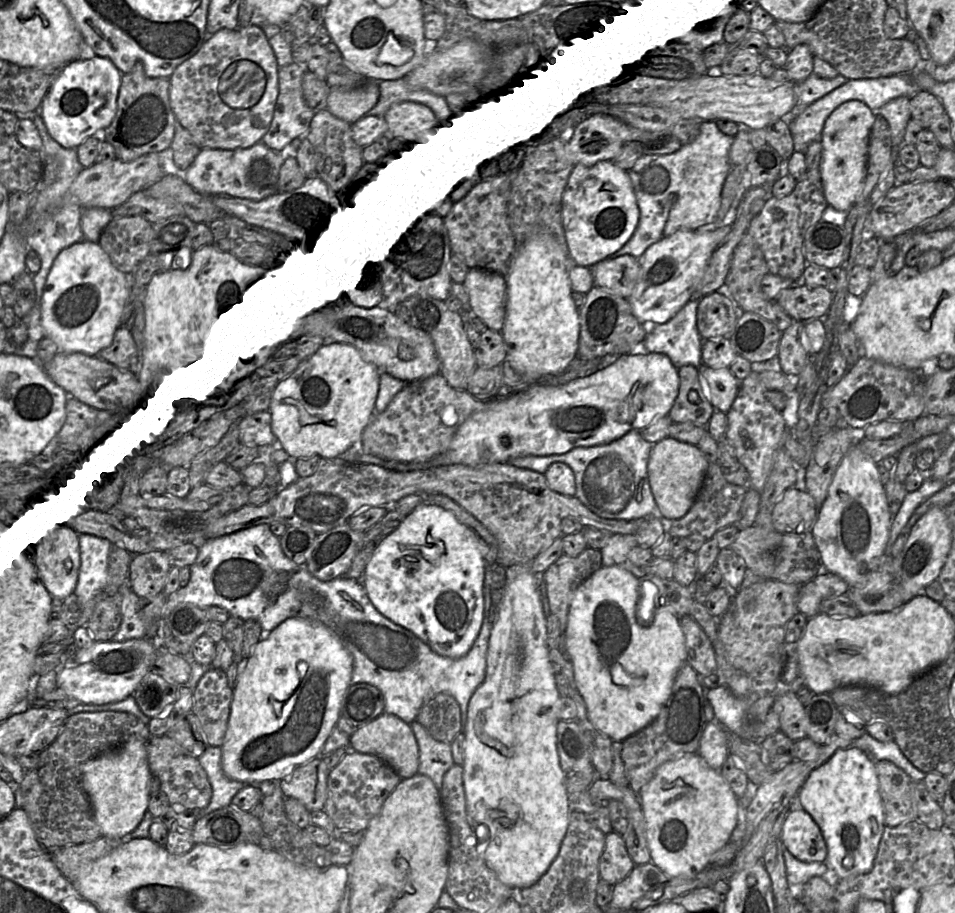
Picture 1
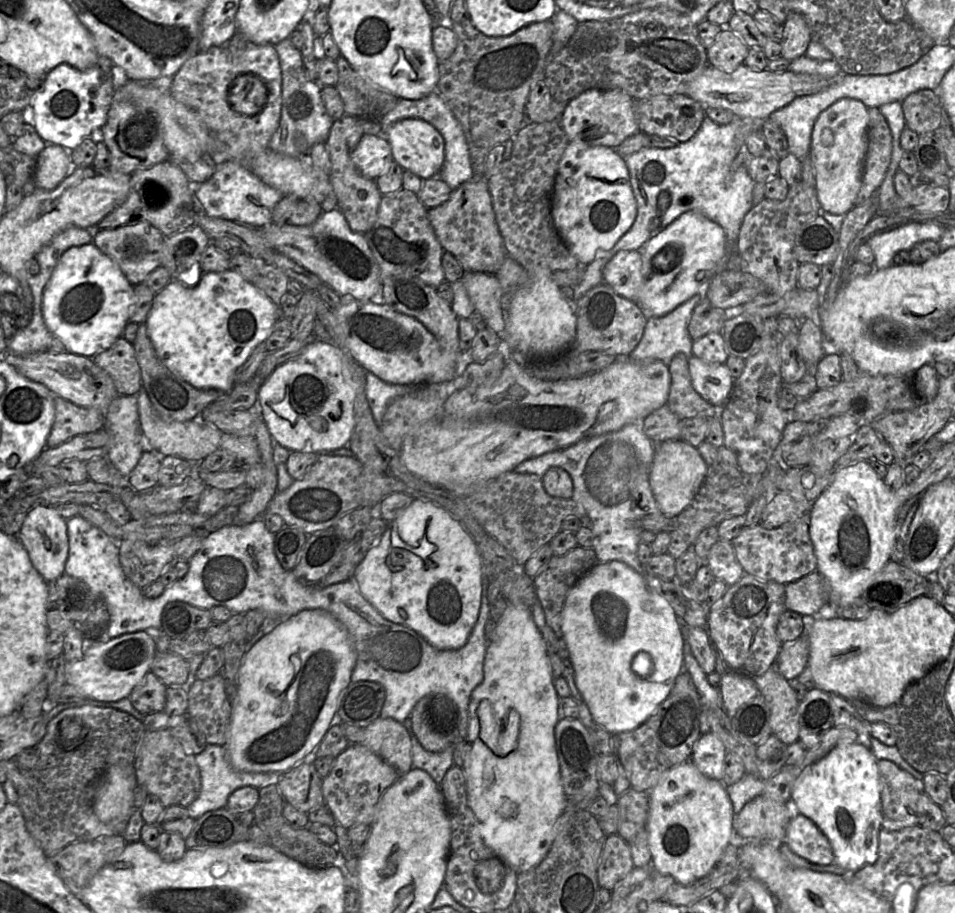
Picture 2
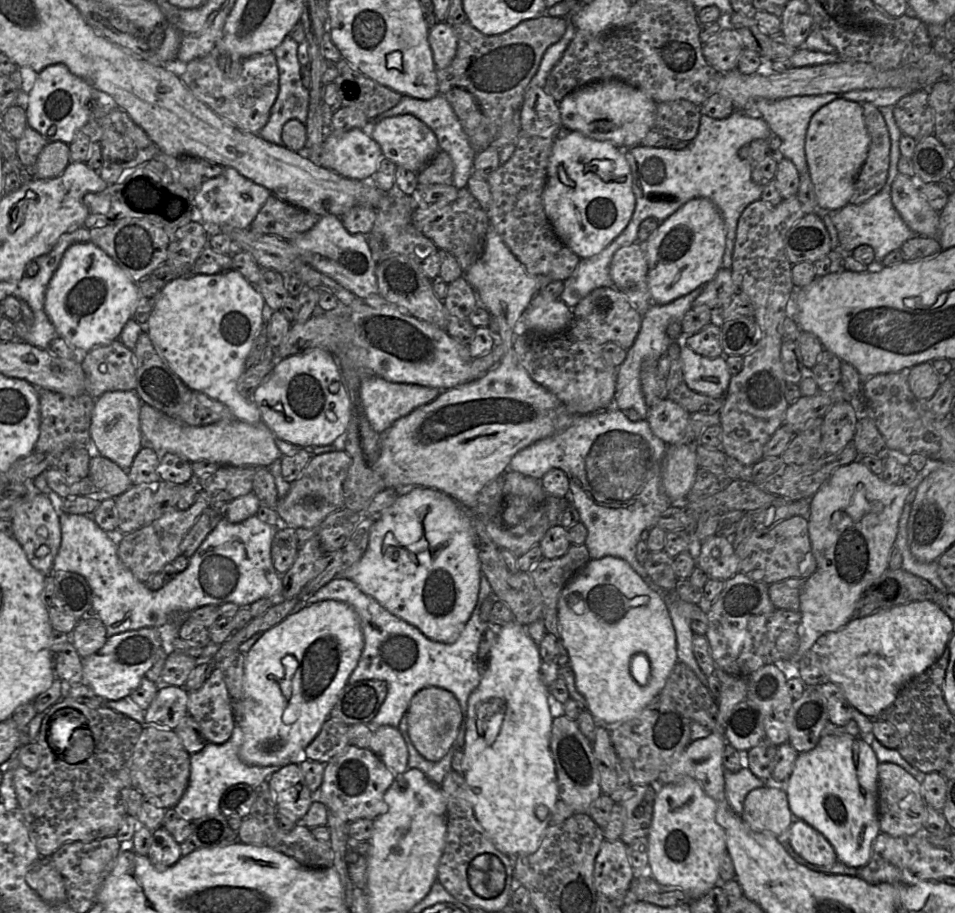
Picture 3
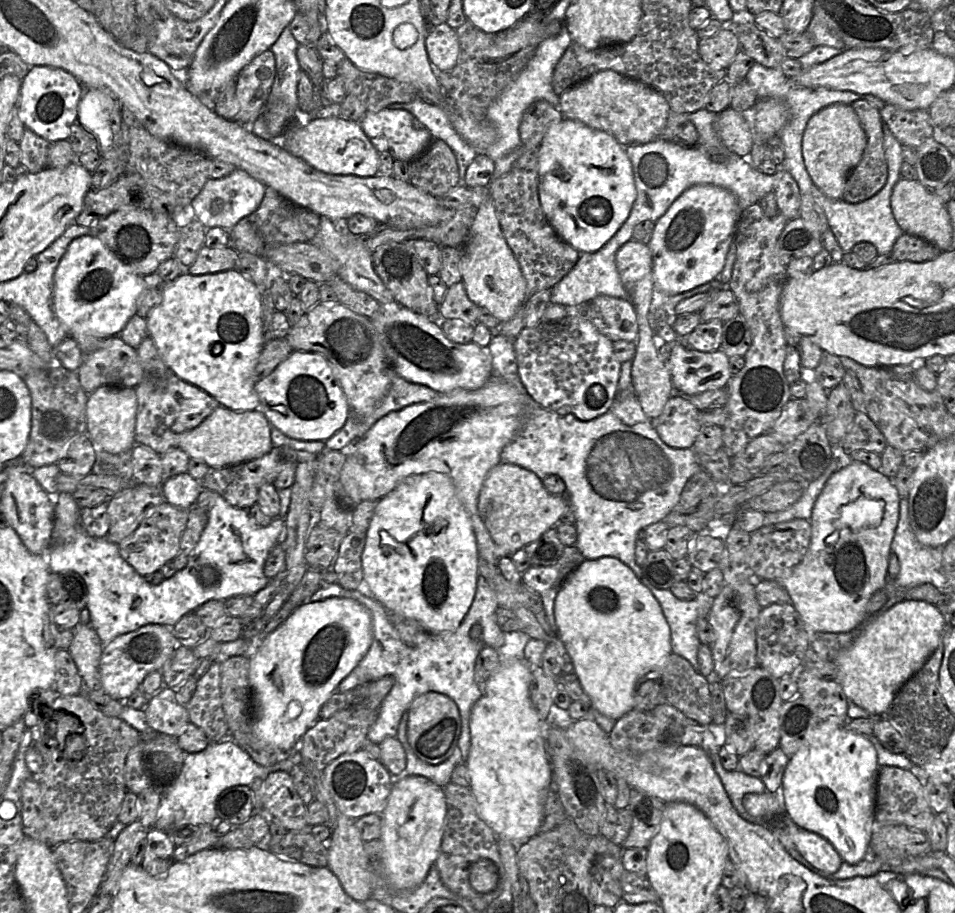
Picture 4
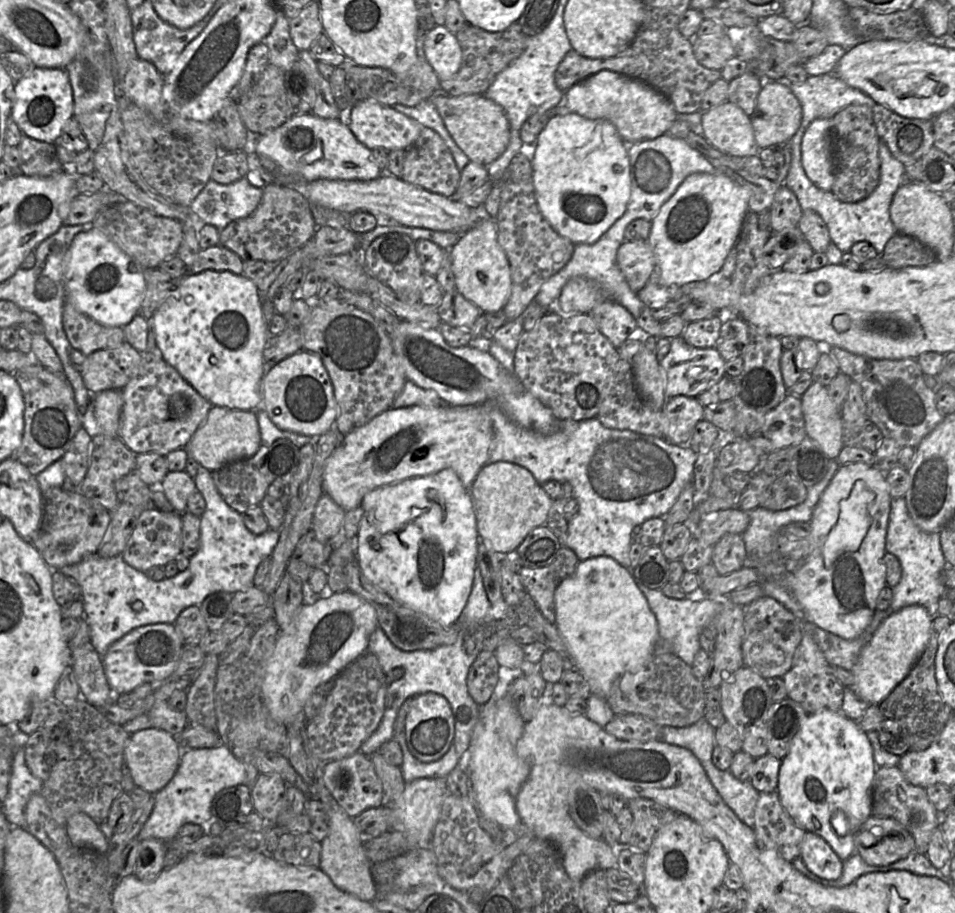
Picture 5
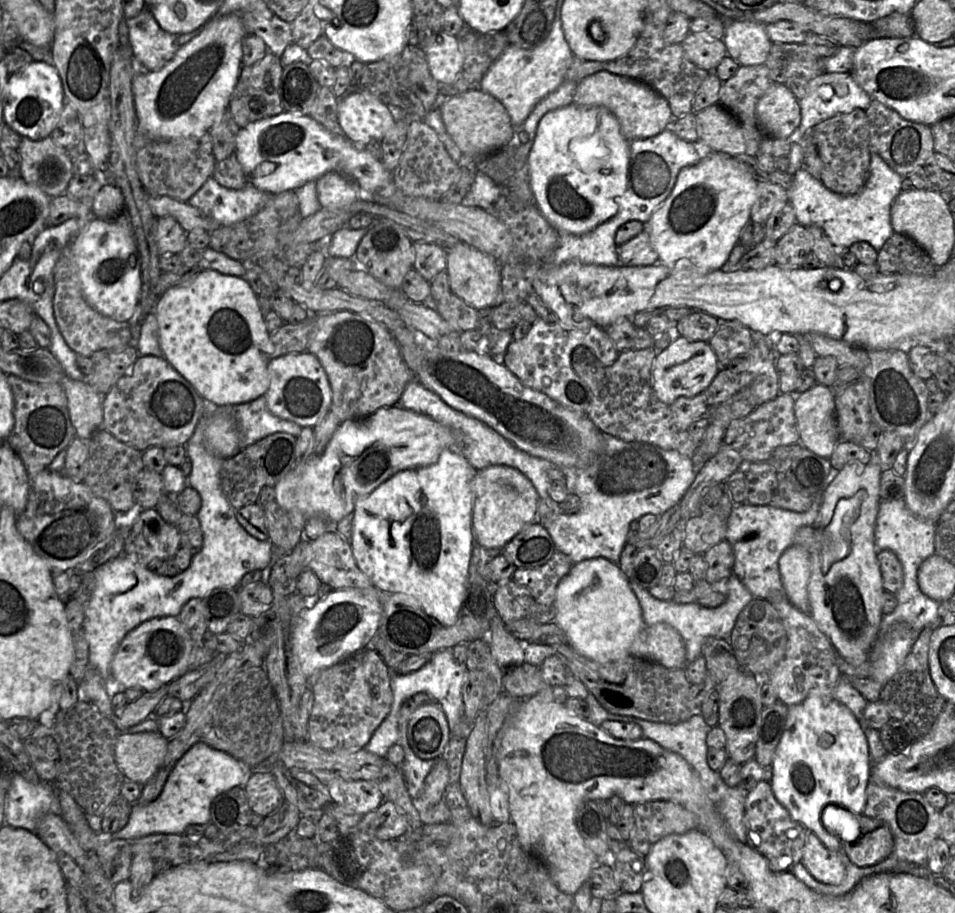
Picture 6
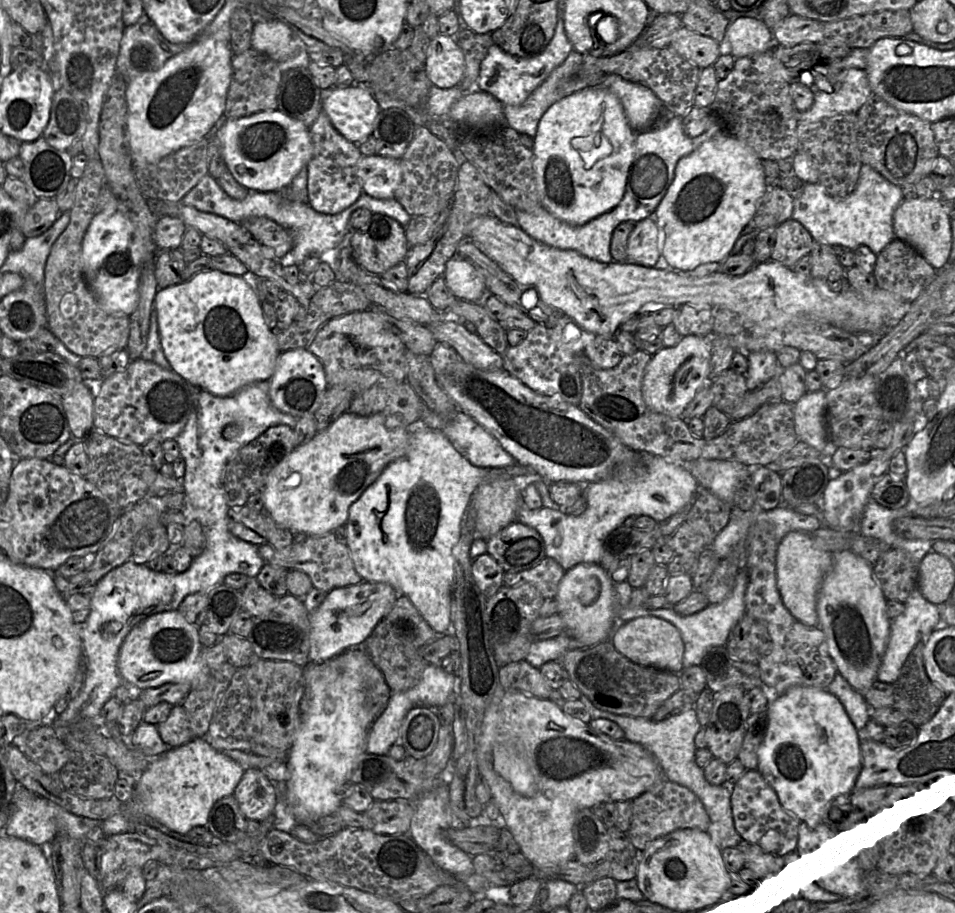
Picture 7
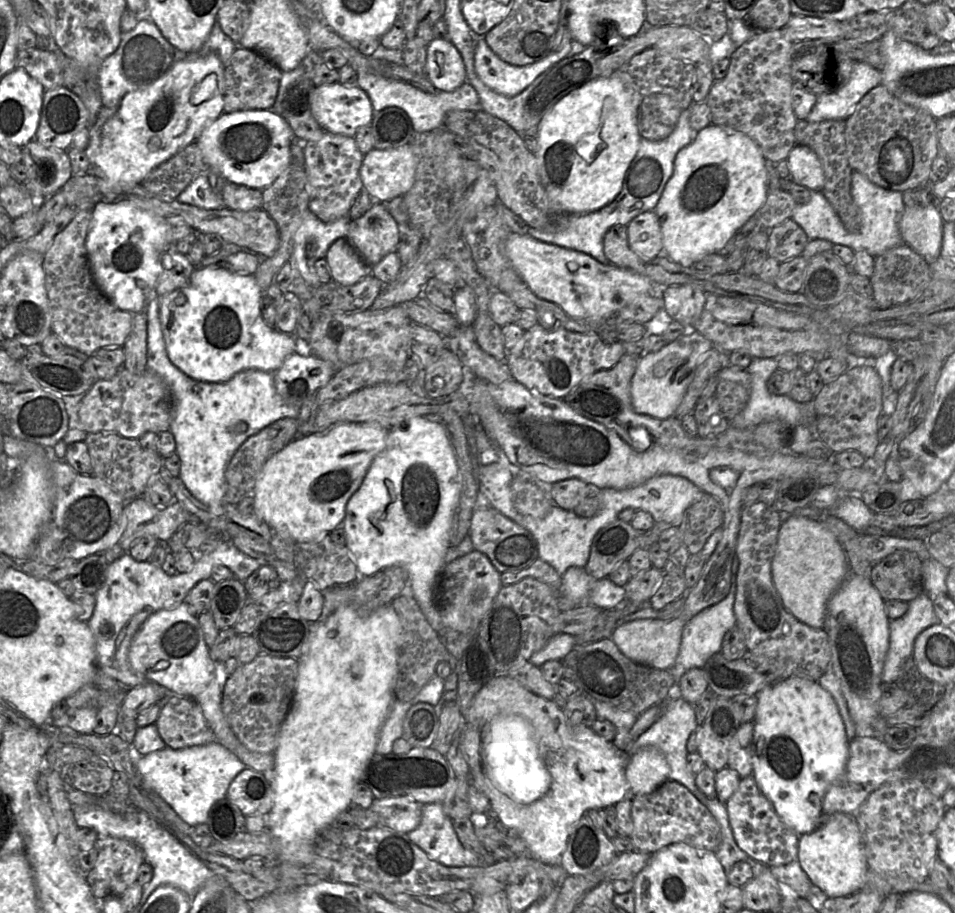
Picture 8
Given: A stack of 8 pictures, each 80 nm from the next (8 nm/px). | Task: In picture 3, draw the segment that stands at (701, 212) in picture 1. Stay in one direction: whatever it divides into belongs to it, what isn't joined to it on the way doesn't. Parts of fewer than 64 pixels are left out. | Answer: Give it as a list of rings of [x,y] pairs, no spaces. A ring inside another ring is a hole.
[[[735,110],[725,119],[715,119],[702,114],[696,137],[683,149],[643,145],[619,147],[623,148],[631,168],[632,189],[636,199],[634,213],[626,228],[604,250],[580,260],[574,272],[564,281],[564,289],[559,299],[573,309],[593,290],[612,287],[612,258],[619,248],[637,242],[641,222],[653,217],[661,223],[694,198],[709,199],[721,212],[726,228],[722,268],[731,269],[740,216],[748,205],[761,199],[763,192],[763,186],[752,180],[750,160],[741,159],[738,151],[753,140],[767,140],[771,134],[771,129],[761,117],[752,117],[744,111]]]

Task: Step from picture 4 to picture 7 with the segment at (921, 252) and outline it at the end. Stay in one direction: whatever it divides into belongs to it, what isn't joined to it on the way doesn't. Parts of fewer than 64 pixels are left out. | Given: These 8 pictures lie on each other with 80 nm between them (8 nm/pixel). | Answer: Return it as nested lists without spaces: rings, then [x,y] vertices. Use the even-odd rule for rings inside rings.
[[[895,238],[878,255],[873,271],[876,286],[902,301],[912,302],[932,282],[936,270],[909,244]]]

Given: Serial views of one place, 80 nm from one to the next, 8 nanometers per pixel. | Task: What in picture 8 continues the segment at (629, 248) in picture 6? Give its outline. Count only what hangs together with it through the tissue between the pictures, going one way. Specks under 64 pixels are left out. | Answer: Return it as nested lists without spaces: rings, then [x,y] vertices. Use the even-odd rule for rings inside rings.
[[[654,210],[633,218],[627,232],[630,249],[643,260],[653,260],[663,254],[661,226]]]

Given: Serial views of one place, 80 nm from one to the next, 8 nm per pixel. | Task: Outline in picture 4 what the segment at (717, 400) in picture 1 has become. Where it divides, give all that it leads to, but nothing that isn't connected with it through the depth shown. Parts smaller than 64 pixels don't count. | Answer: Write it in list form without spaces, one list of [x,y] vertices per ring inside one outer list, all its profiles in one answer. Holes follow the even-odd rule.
[[[679,337],[673,344],[666,364],[674,392],[683,396],[726,388],[732,375],[729,358],[720,350],[700,352]]]

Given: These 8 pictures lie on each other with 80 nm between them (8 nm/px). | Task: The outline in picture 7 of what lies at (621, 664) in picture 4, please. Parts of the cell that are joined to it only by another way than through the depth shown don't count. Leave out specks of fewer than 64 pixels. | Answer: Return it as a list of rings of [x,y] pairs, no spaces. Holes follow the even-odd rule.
[[[581,563],[567,570],[556,595],[557,614],[561,616],[566,627],[564,634],[579,640],[585,646],[610,640],[616,621],[614,584],[610,574],[596,563]]]

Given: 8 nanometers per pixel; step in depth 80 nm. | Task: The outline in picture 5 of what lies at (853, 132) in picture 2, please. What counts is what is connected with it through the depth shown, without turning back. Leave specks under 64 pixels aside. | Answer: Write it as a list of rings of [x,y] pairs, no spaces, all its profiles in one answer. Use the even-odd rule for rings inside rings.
[[[815,119],[805,131],[801,143],[802,165],[806,175],[824,191],[831,191],[834,182],[830,134],[831,119]]]

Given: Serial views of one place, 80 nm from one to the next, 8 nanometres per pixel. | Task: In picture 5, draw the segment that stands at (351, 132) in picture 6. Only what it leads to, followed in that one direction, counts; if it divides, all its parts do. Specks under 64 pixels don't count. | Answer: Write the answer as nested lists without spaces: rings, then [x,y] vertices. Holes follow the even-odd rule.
[[[363,100],[351,107],[348,114],[348,126],[355,137],[368,148],[381,147],[389,151],[407,150],[418,139],[423,127],[393,107],[375,100]]]

